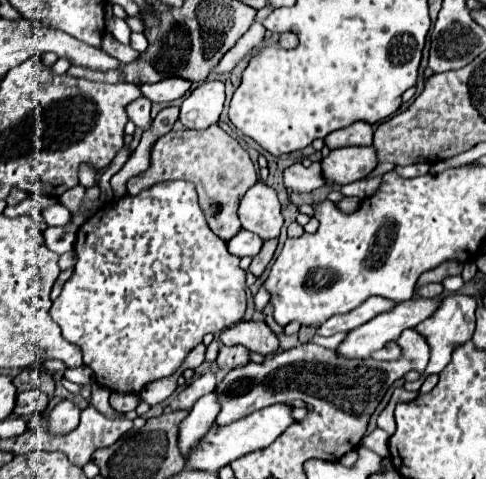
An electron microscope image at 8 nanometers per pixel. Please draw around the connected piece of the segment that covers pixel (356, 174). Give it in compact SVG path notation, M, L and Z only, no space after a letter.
M347 146L347 148L337 148L331 150L323 162L323 176L329 182L329 186L343 186L351 184L355 180L367 178L375 166L375 148L373 146Z

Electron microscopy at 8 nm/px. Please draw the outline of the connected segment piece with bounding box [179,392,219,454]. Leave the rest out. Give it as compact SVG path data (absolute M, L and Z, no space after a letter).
M215 392L203 396L203 398L199 398L199 402L195 402L193 410L181 422L181 428L179 428L181 454L187 454L195 446L195 442L199 442L199 438L215 424L217 414L219 414L219 400L215 398Z

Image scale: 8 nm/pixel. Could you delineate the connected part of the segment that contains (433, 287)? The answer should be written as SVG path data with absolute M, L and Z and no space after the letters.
M425 284L423 288L417 290L417 296L423 296L423 298L437 298L443 294L443 286L441 284Z

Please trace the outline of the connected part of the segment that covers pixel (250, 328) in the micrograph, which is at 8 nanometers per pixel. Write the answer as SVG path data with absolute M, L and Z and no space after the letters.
M239 322L227 330L223 330L219 334L219 340L225 346L233 346L233 344L241 344L245 346L249 352L259 352L263 356L273 354L279 346L277 336L269 330L269 326L265 322Z

